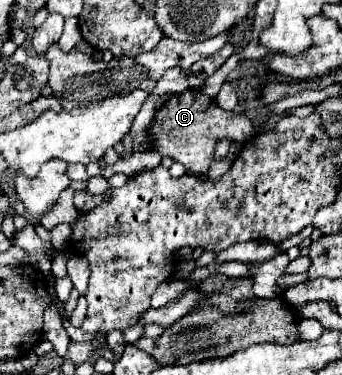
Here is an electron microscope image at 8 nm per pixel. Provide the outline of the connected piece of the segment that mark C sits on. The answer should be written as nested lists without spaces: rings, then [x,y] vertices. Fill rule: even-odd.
[[[186,89],[182,93],[168,95],[148,129],[150,151],[180,161],[190,175],[206,175],[210,163],[214,161],[214,149],[218,141],[248,141],[254,133],[254,125],[248,117],[222,109],[202,89]]]

